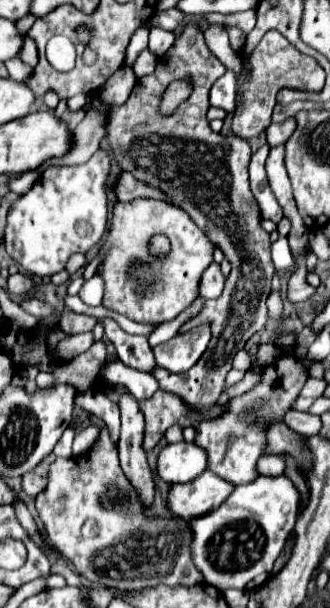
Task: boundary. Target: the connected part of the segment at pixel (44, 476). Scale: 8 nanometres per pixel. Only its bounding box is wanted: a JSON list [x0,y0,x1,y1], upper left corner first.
[22,455,56,497]

